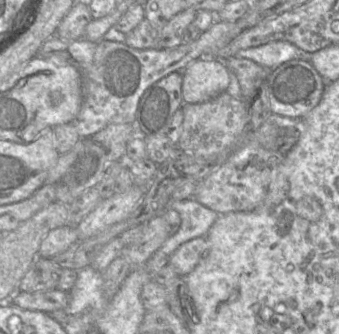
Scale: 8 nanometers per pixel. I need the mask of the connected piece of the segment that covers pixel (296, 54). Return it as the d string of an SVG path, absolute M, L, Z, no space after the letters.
M273 41L257 47L242 49L237 58L248 58L267 70L274 70L281 64L294 59L308 59L310 54L288 41Z

